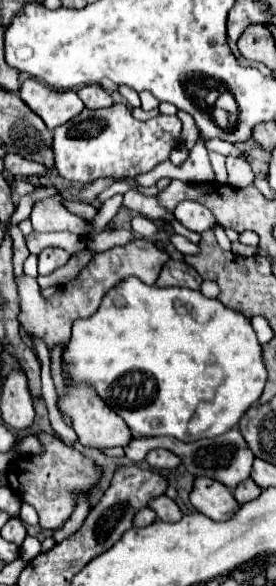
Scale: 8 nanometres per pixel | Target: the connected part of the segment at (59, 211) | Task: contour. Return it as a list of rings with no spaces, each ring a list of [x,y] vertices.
[[[56,195],[52,199],[38,201],[32,207],[32,227],[38,233],[50,233],[50,231],[72,231],[76,235],[86,235],[86,221],[72,215],[62,205],[64,195]]]

